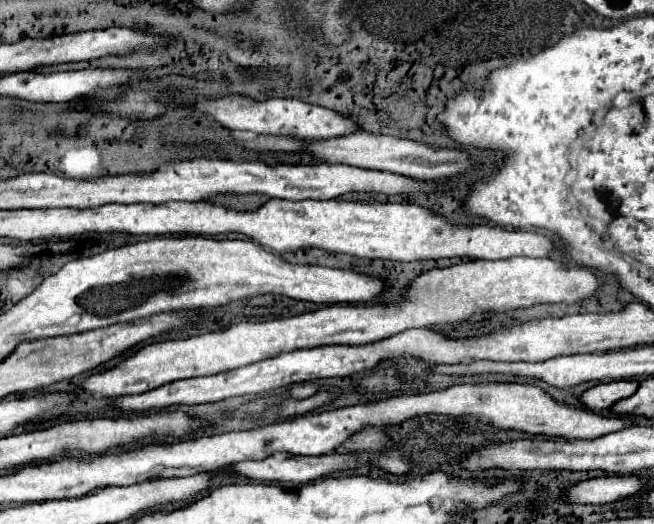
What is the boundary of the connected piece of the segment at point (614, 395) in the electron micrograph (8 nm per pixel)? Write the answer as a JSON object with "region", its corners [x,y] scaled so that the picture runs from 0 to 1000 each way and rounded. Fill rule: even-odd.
{"region":[[[940,725],[940,729],[928,729],[928,733],[913,733],[901,744],[894,744],[888,752],[888,767],[894,771],[898,782],[922,786],[922,782],[934,779],[943,763],[965,756],[971,744],[974,744],[971,725]]]}

